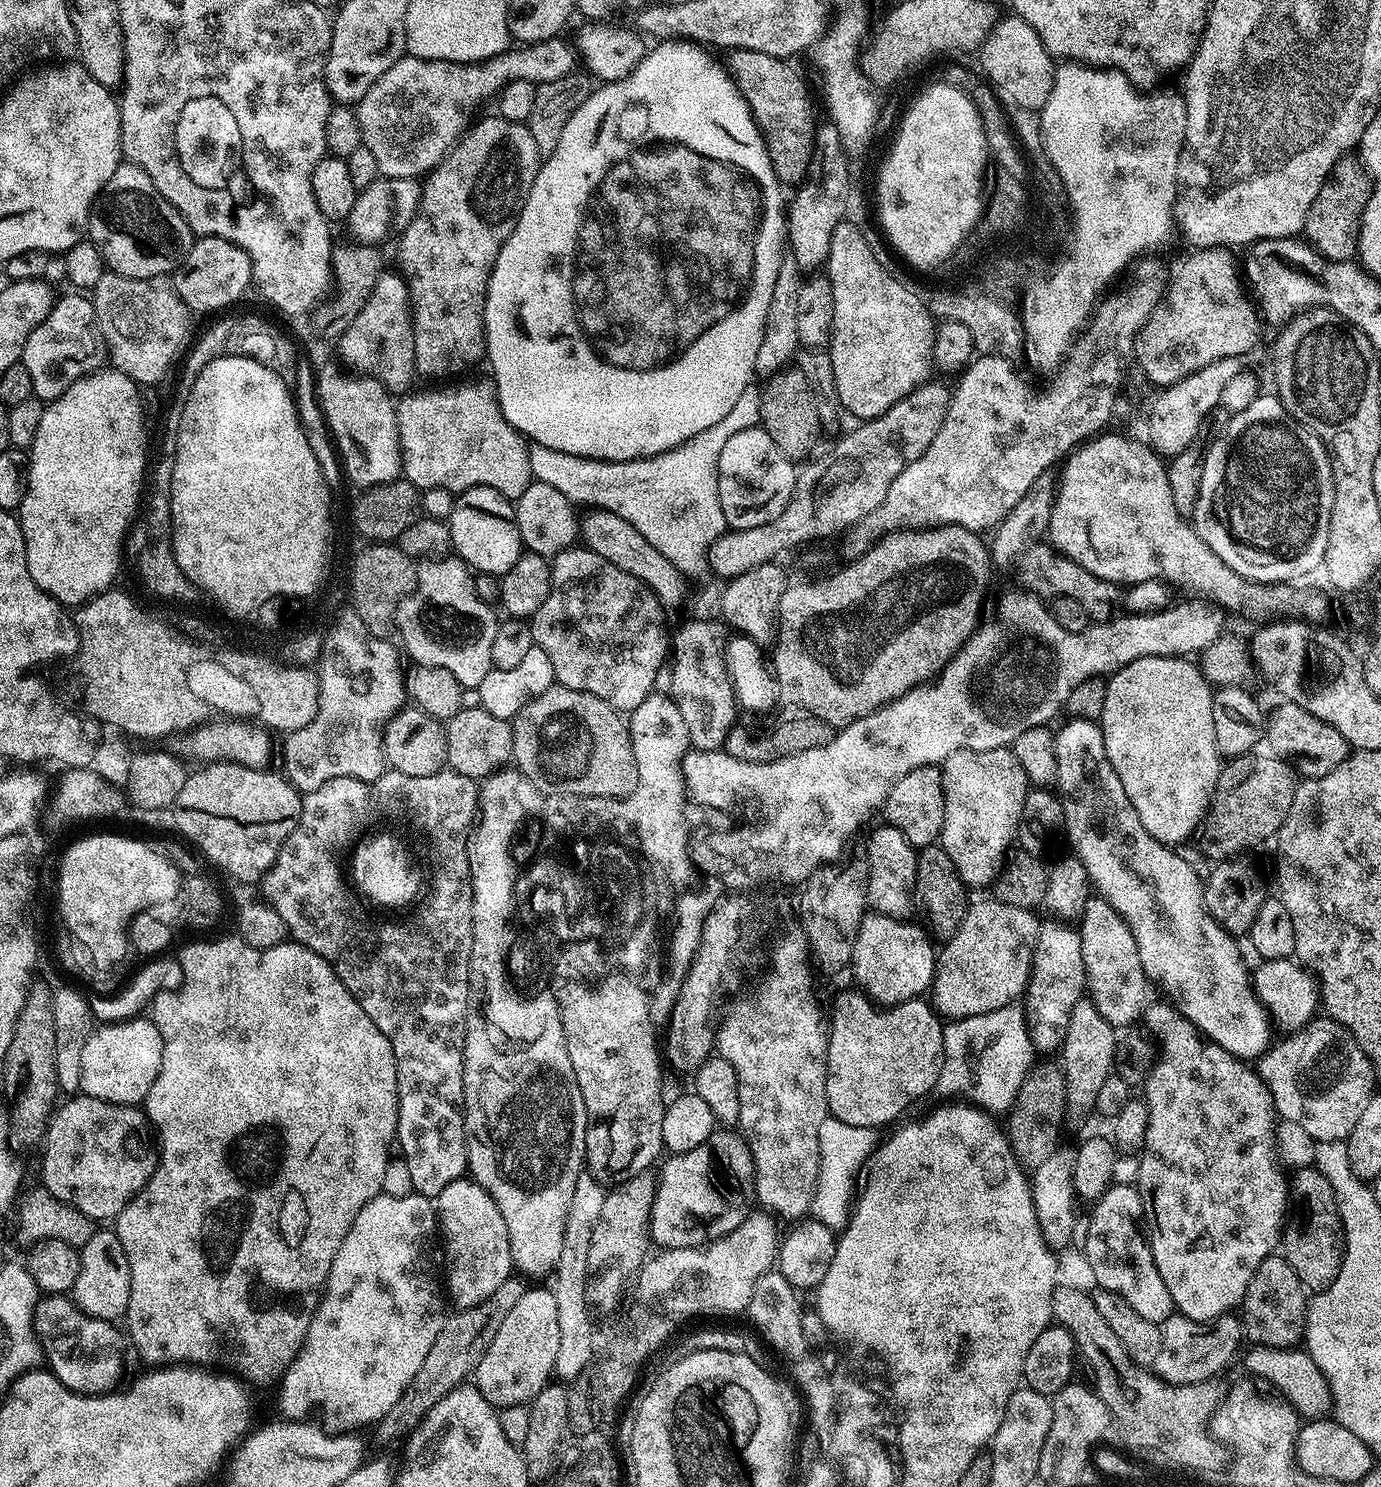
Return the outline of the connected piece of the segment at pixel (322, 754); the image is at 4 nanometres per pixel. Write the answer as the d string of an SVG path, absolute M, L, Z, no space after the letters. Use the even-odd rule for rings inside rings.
M351 606L345 607L334 621L336 625L323 637L318 661L318 714L302 730L283 737L282 772L301 794L312 792L318 786L343 776L377 780L386 770L384 728L402 710L398 707L396 694L368 694L370 688L392 688L394 680L406 680L406 674L398 674L396 678L396 672L392 670L392 656L398 651L397 645L391 644L391 639L370 634ZM374 654L386 658L378 658Z

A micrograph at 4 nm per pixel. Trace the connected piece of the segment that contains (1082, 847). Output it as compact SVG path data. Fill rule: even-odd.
M1075 718L1067 722L1069 724L1064 729L1056 732L1058 774L1055 787L1064 802L1063 831L1068 831L1071 851L1086 868L1089 885L1099 899L1106 901L1127 922L1149 981L1155 987L1157 984L1165 988L1167 999L1213 1044L1222 1046L1222 1050L1245 1062L1259 1061L1273 1043L1274 1024L1268 1008L1261 1003L1250 983L1250 968L1248 970L1244 965L1240 948L1232 941L1235 940L1233 933L1227 932L1204 904L1202 876L1196 873L1190 861L1183 860L1176 853L1179 851L1175 847L1158 842L1148 833L1146 826L1142 826L1138 810L1134 810L1130 798L1126 798L1126 790L1122 790L1114 766L1110 766L1106 758L1099 723Z

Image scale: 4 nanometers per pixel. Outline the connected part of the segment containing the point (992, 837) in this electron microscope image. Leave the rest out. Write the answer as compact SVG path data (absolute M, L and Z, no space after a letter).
M964 748L943 762L944 825L938 841L950 856L960 881L969 889L993 883L1005 863L1004 851L1013 847L1030 785L1018 758L1008 748L975 752Z

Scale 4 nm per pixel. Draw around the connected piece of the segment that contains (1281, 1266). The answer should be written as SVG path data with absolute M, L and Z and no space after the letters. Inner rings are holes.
M1283 1255L1267 1256L1262 1266L1254 1270L1250 1286L1246 1286L1242 1305L1243 1335L1252 1339L1253 1345L1262 1348L1295 1349L1303 1341L1304 1327L1308 1325L1309 1299L1304 1283L1300 1281L1298 1274L1294 1274L1294 1266L1290 1266Z

